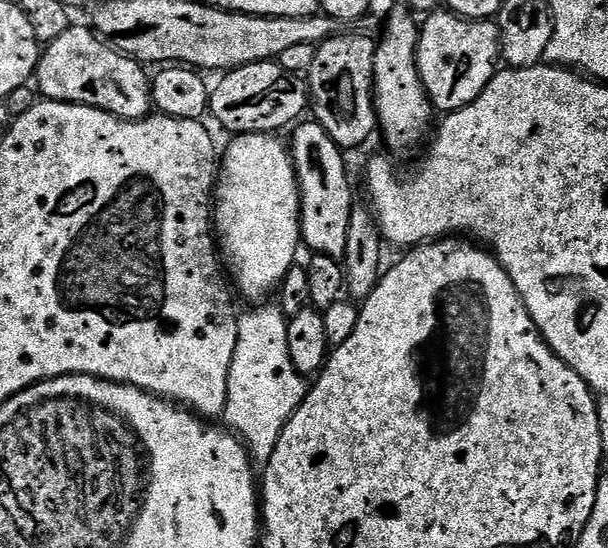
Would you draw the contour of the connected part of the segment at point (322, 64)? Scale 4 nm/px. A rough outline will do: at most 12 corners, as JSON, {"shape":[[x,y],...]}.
{"shape":[[336,34],[305,73],[309,112],[341,149],[376,135],[375,45]]}

